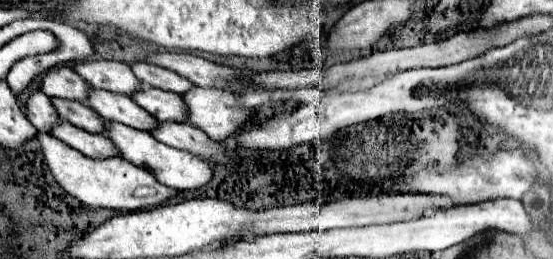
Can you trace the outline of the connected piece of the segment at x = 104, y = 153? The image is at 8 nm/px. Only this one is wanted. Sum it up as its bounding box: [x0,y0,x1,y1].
[51,123,119,159]

